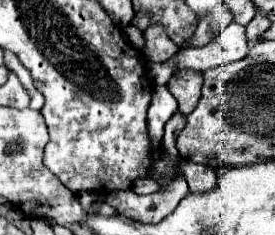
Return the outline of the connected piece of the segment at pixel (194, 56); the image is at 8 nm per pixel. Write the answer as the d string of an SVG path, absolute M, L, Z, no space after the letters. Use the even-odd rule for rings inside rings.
M230 23L212 43L204 47L180 49L174 57L182 61L182 69L206 71L216 65L226 65L244 59L248 49L250 47L246 41L246 27L238 23Z

